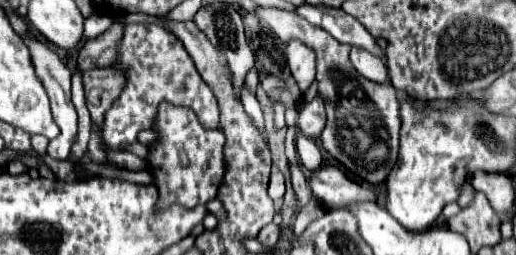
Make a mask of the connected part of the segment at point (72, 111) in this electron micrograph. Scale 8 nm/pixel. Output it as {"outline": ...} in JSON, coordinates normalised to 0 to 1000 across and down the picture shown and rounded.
{"outline":[[[50,125],[50,133],[43,141],[43,157],[47,157],[47,173],[54,180],[54,196],[58,196],[58,212],[62,212],[66,282],[70,282],[74,314],[81,322],[81,337],[85,337],[89,361],[93,361],[97,424],[101,424],[101,463],[109,471],[109,486],[112,486],[112,502],[116,502],[116,533],[105,541],[105,549],[97,549],[97,565],[93,565],[93,604],[97,604],[101,620],[128,627],[132,604],[136,604],[136,580],[140,580],[140,549],[143,549],[143,533],[147,533],[147,518],[151,518],[147,424],[143,424],[143,408],[140,408],[140,392],[136,392],[136,298],[140,298],[140,282],[136,282],[136,267],[112,227],[112,212],[109,212],[89,165],[70,157],[58,125]]]}

